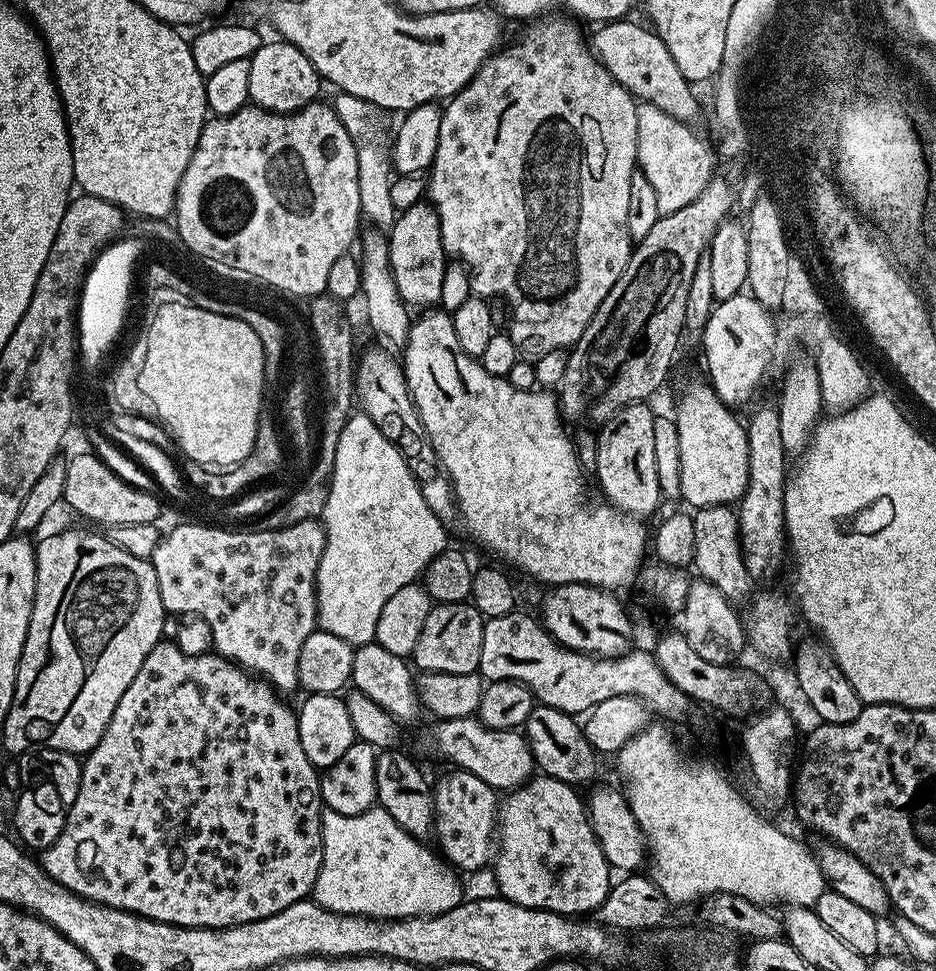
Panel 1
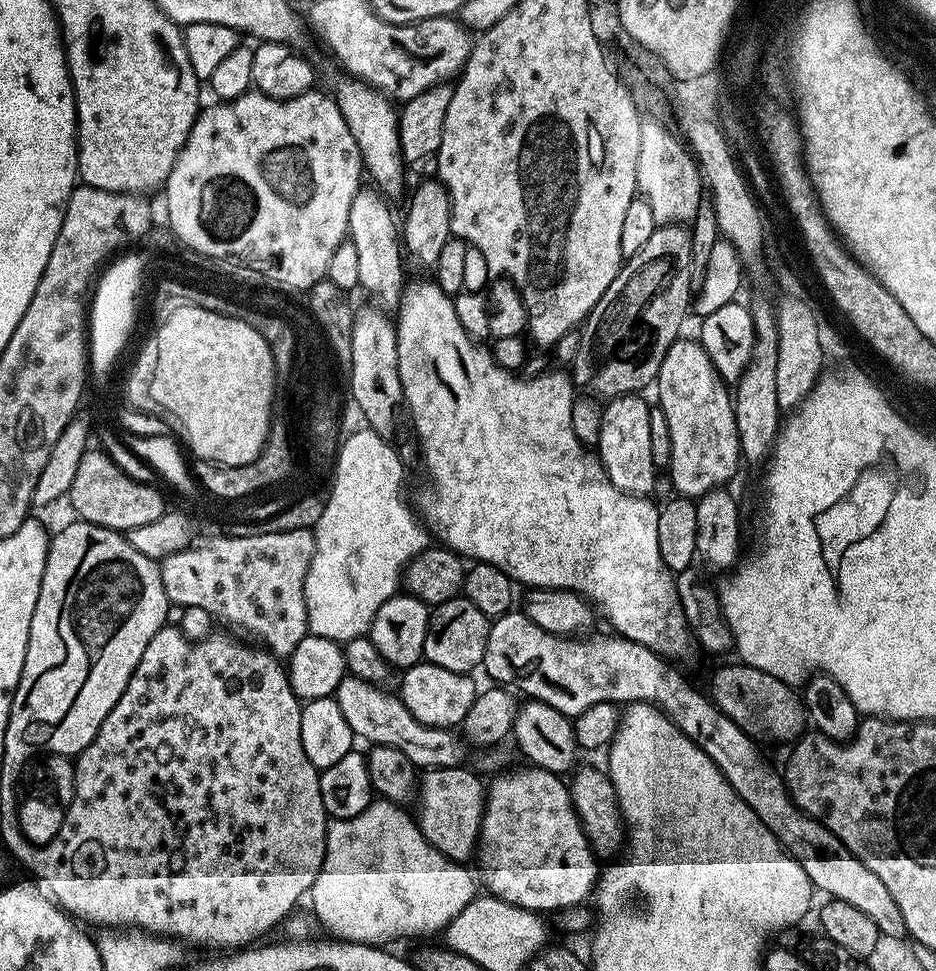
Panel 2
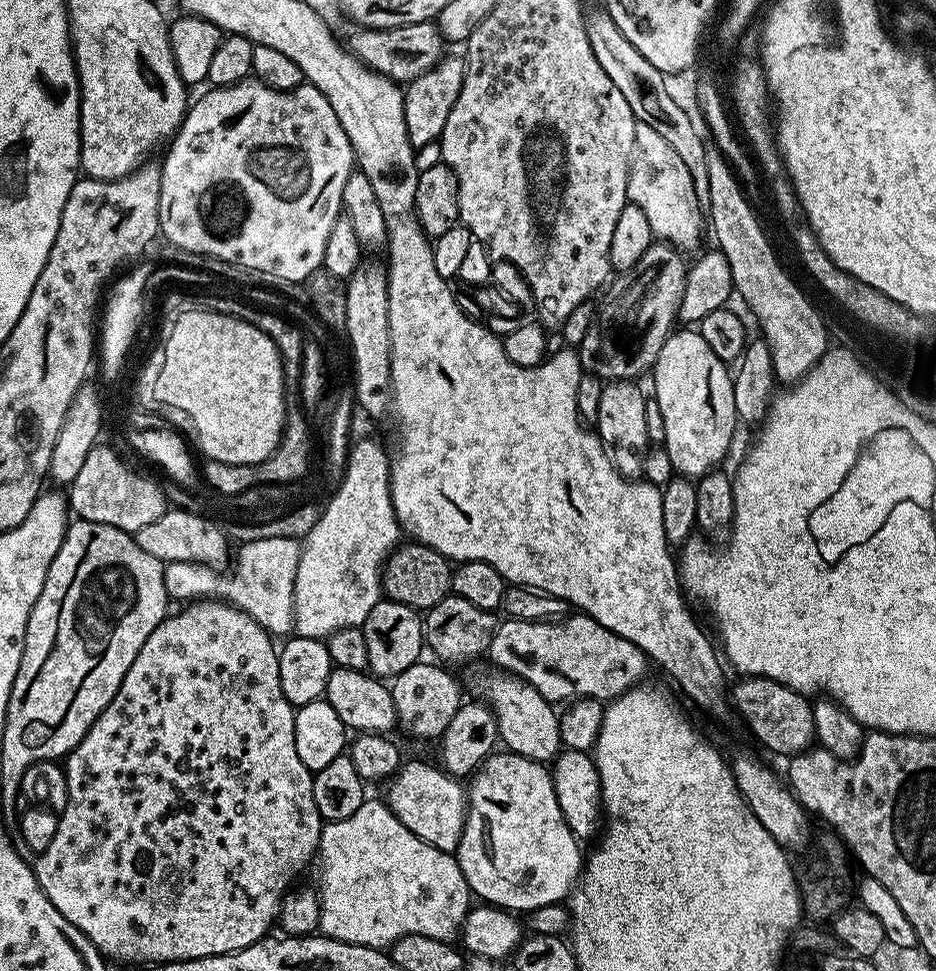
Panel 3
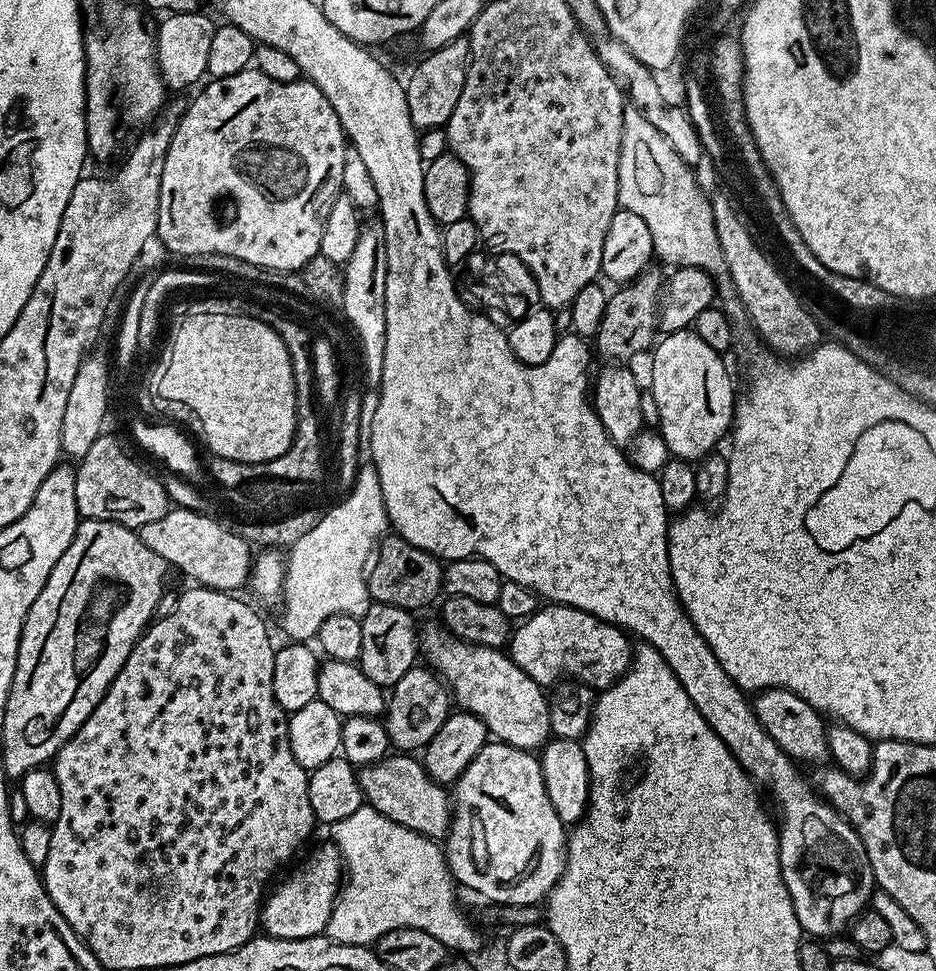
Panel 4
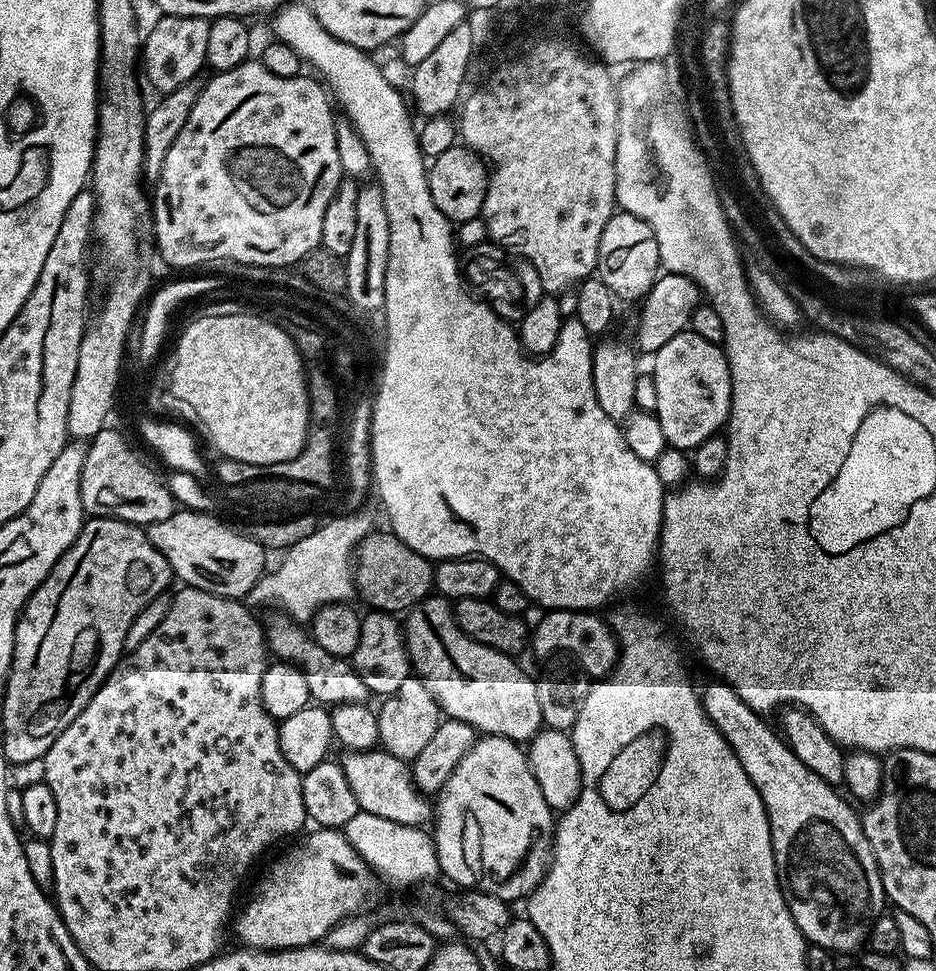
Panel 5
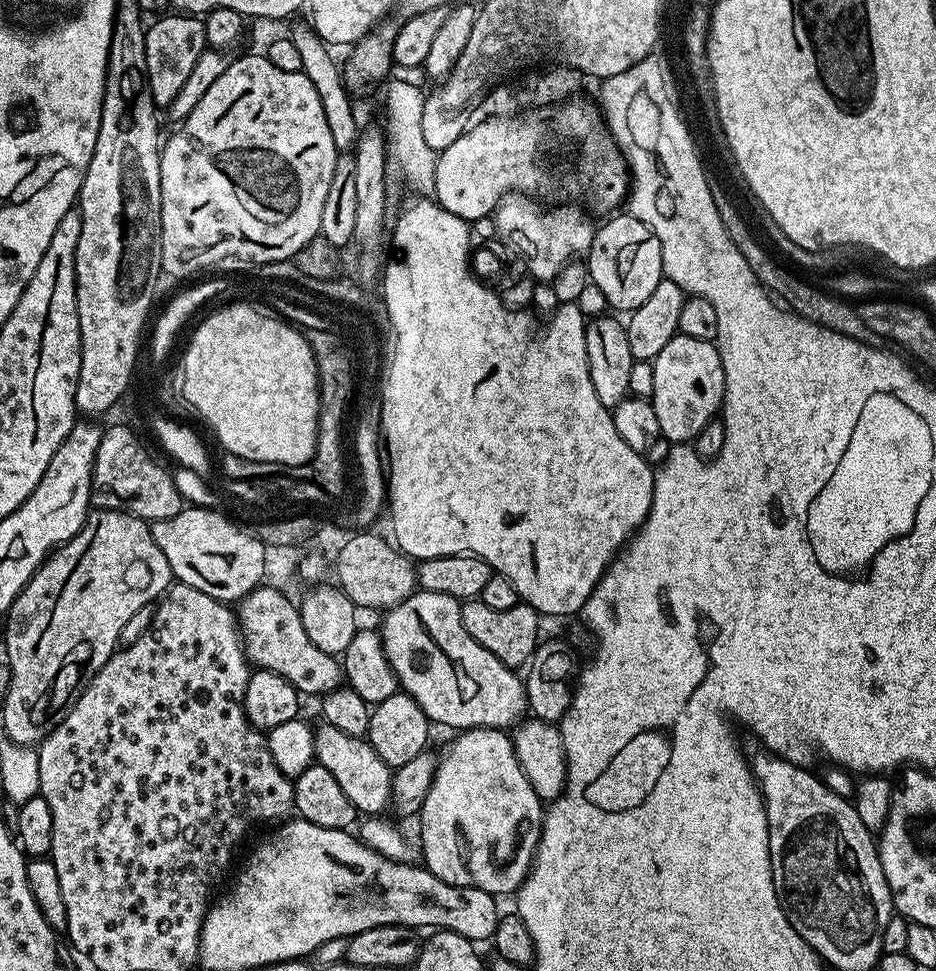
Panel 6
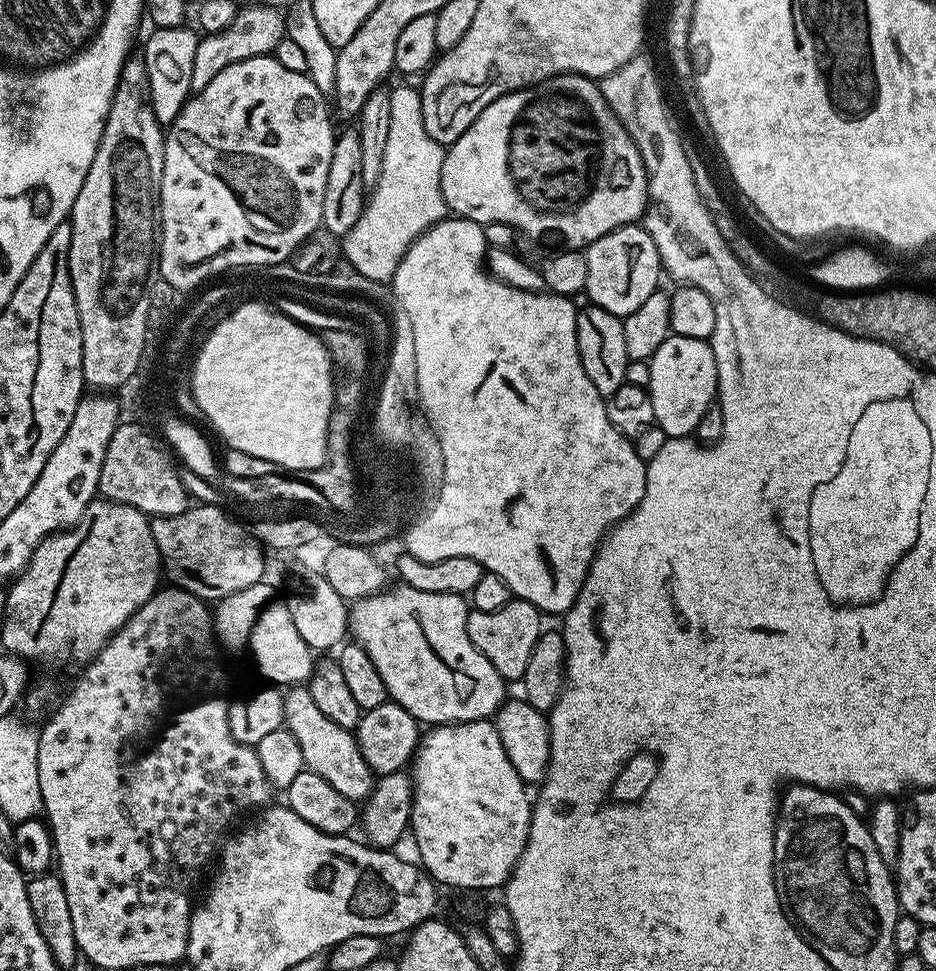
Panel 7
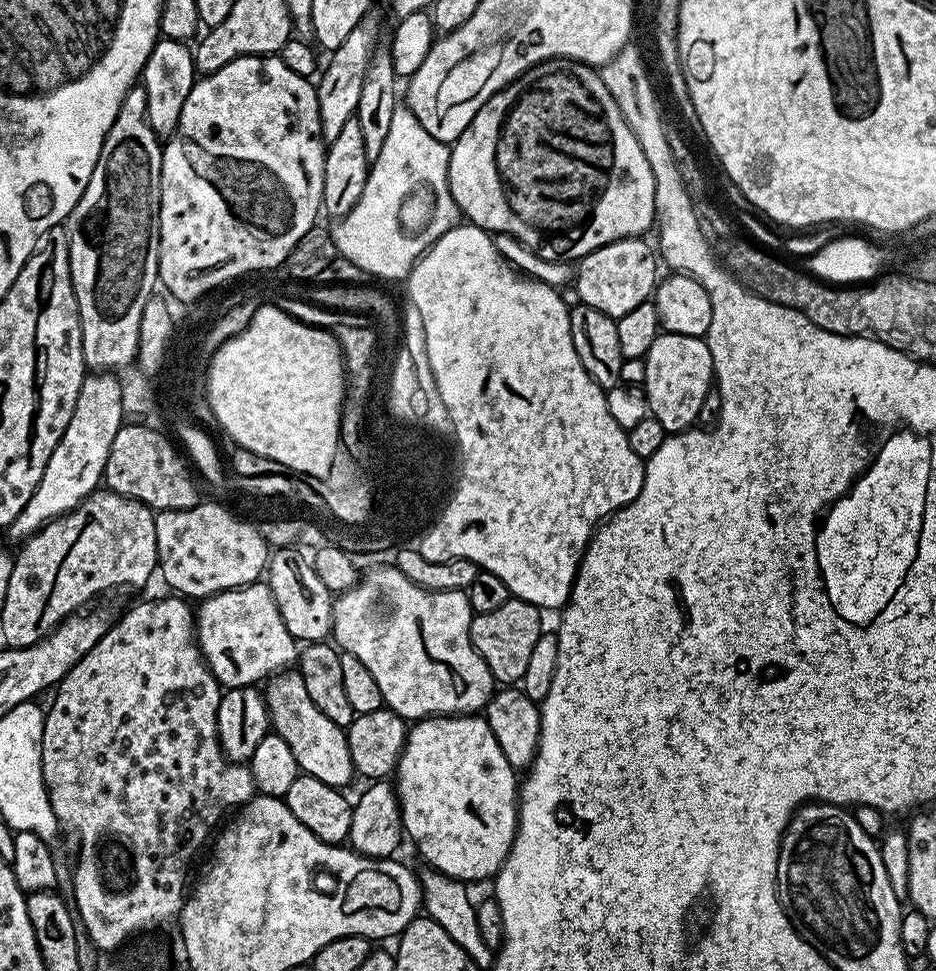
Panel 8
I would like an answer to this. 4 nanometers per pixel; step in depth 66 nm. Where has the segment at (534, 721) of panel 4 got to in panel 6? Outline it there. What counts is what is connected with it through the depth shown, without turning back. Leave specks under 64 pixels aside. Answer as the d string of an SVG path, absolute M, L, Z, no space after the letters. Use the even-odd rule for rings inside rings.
M416 590L412 593L412 596L406 598L401 604L387 609L386 615L388 617L385 618L384 625L379 625L378 628L380 643L384 645L386 658L394 670L399 687L410 698L414 698L414 702L418 702L418 706L422 706L422 710L428 715L428 719L433 725L445 724L448 728L456 728L455 730L465 728L511 729L528 712L528 698L524 693L523 679L513 669L507 668L502 662L498 662L498 658L494 658L494 654L490 654L490 650L478 646L478 642L474 642L474 638L470 638L470 634L466 634L466 626L462 626L460 606L461 601L450 598L450 594L434 594L433 592Z

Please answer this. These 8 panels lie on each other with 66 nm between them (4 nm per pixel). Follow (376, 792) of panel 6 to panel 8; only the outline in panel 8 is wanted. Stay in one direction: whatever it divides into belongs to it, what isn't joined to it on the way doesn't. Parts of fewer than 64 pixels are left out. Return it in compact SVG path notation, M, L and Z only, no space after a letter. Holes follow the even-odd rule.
M299 671L276 673L267 681L263 693L271 731L280 736L286 746L290 746L301 773L318 778L318 782L326 782L326 786L347 789L347 784L354 777L348 733L330 722L330 718L326 718L326 714L322 714L322 710L310 702L310 694L306 694L306 682L302 682Z

